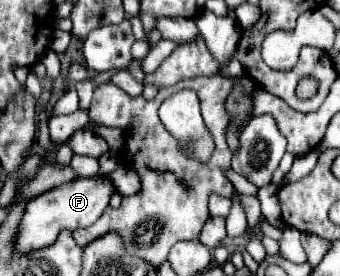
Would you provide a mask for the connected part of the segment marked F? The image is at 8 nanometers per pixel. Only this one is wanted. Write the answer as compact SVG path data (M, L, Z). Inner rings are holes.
M79 176L71 182L65 182L57 188L51 188L39 196L35 196L25 210L25 218L21 220L21 234L17 234L17 256L27 254L27 250L39 250L51 246L57 240L61 230L75 230L91 226L103 210L109 206L109 198L115 194L115 186L107 176Z

